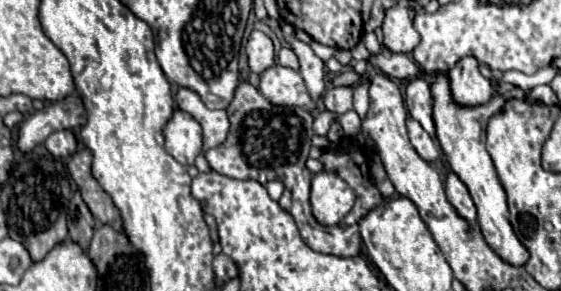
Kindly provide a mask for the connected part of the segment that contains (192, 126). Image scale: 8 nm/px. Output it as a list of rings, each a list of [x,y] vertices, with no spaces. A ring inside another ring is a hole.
[[[174,109],[164,129],[166,151],[182,165],[194,165],[196,155],[202,151],[202,127],[186,111]]]

